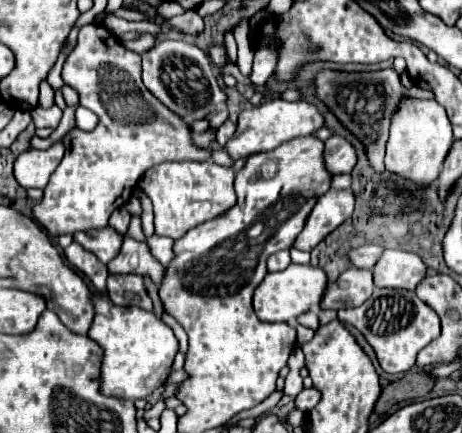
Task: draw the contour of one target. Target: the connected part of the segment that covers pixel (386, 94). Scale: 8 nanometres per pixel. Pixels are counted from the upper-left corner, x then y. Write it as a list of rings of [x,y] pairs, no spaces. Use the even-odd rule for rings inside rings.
[[[394,69],[368,71],[368,73],[340,73],[340,71],[320,71],[316,79],[318,97],[332,109],[332,113],[366,145],[370,165],[374,169],[384,169],[384,149],[388,141],[390,117],[398,109],[398,103],[404,95],[410,95],[406,87],[402,87],[398,73]]]

